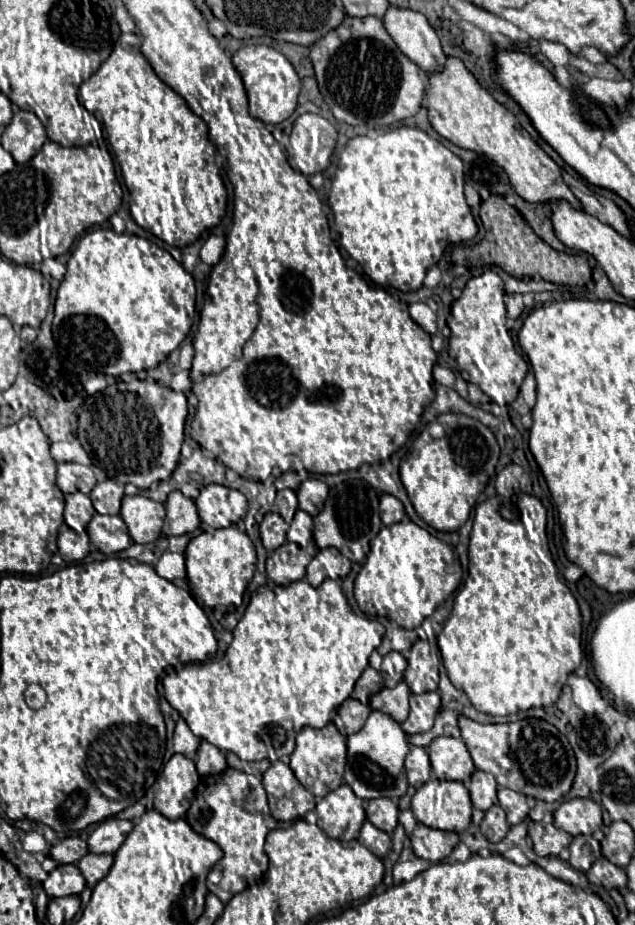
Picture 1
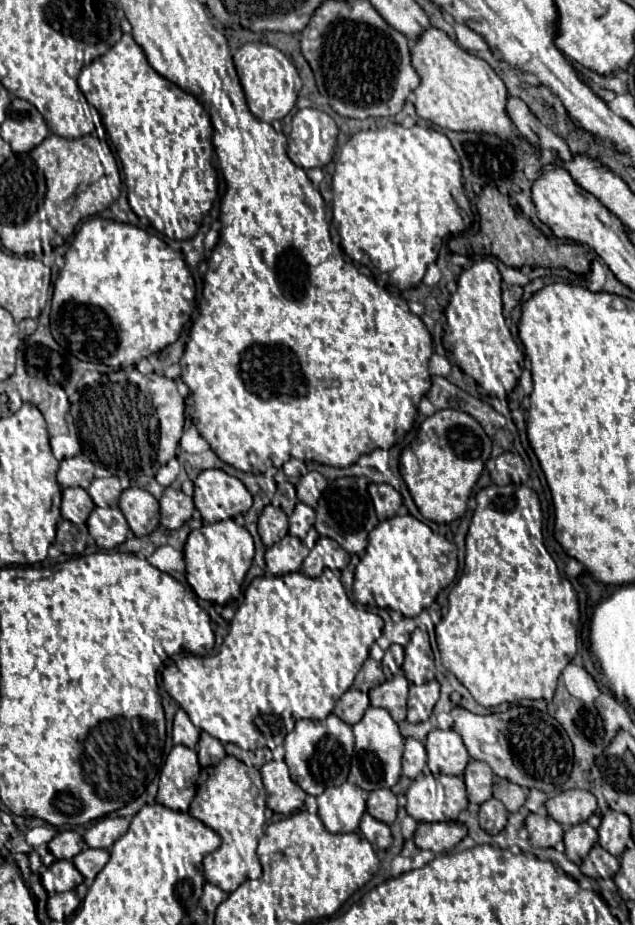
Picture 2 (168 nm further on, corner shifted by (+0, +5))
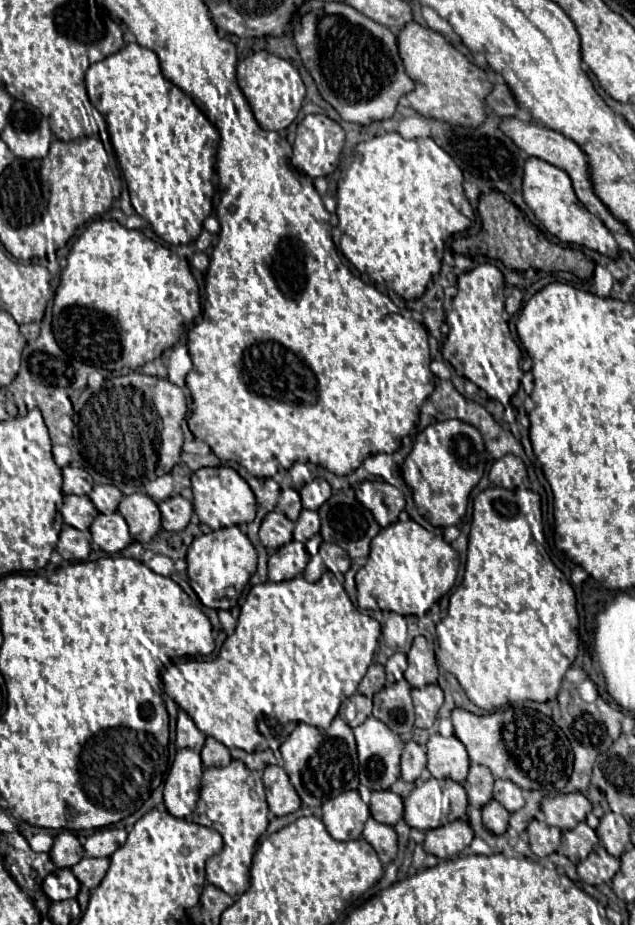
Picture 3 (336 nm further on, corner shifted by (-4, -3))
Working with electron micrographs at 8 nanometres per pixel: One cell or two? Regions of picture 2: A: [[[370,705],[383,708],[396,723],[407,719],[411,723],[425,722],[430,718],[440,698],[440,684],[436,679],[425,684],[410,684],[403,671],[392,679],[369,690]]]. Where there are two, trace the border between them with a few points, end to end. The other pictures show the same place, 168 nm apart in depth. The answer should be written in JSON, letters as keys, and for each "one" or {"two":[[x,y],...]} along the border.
{"A":{"two":[[410,684],[407,688],[406,718]]}}

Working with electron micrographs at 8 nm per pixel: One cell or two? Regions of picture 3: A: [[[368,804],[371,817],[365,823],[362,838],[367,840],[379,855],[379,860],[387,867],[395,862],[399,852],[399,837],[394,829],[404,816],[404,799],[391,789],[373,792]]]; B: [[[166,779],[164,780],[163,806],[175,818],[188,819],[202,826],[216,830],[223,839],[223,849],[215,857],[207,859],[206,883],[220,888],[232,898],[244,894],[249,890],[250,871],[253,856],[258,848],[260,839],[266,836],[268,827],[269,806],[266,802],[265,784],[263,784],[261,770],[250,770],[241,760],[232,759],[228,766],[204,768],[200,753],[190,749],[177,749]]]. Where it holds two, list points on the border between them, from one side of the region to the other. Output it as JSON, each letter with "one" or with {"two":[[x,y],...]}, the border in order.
{"A":{"two":[[371,817],[376,821],[394,826]]},"B":{"two":[[204,768],[198,799],[189,819]]}}

